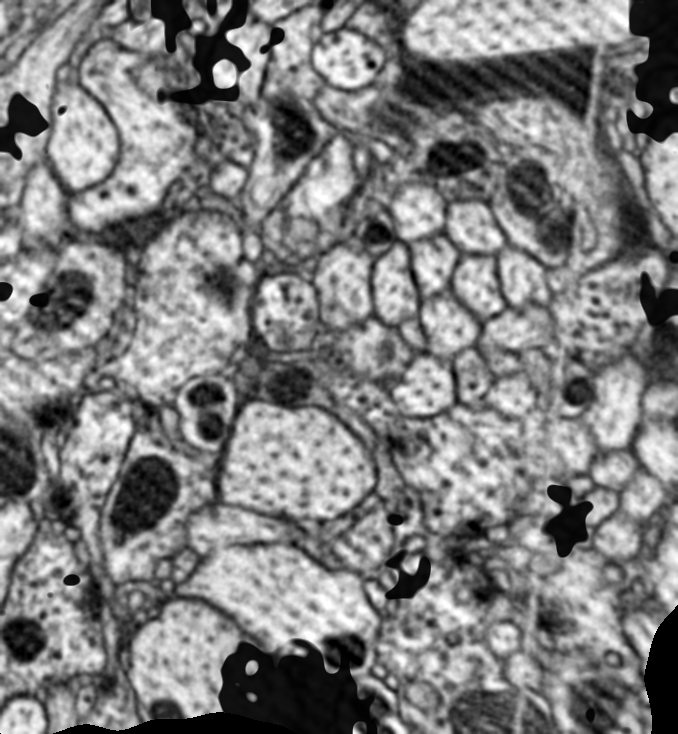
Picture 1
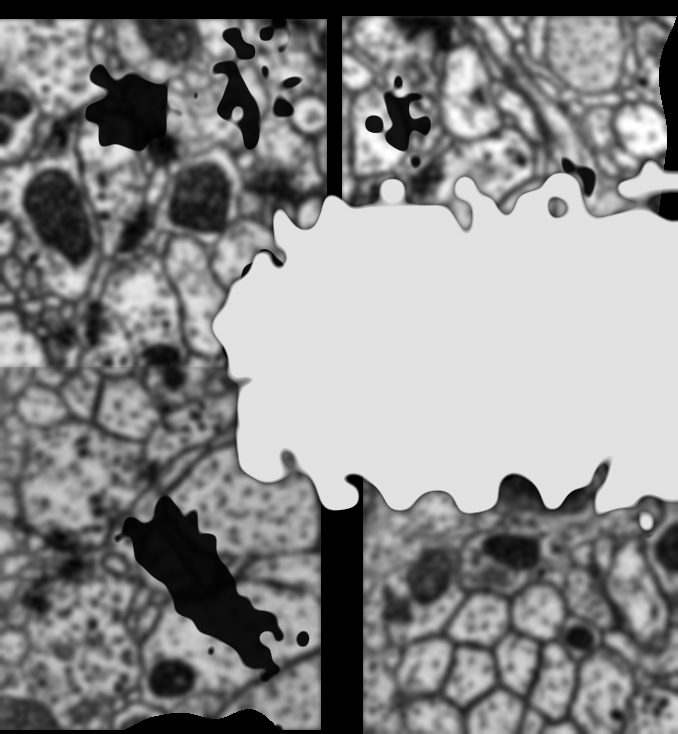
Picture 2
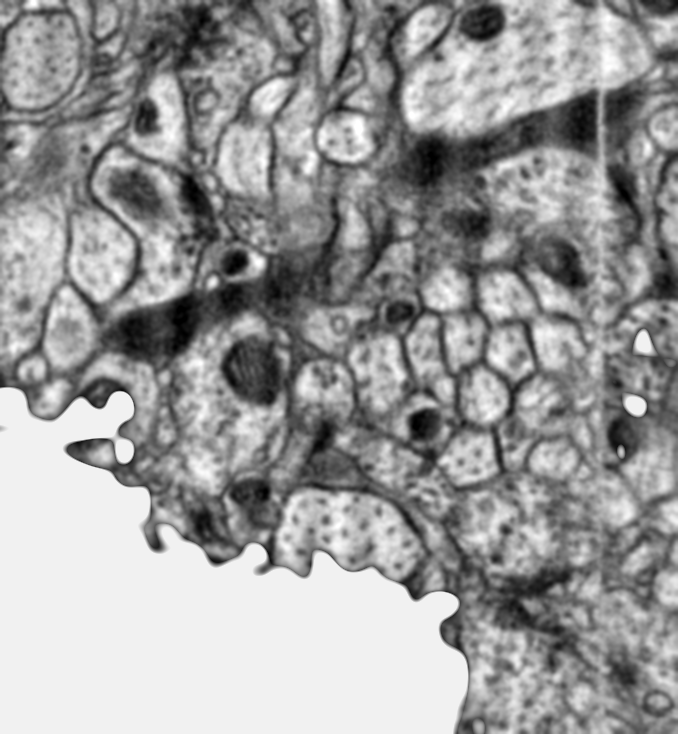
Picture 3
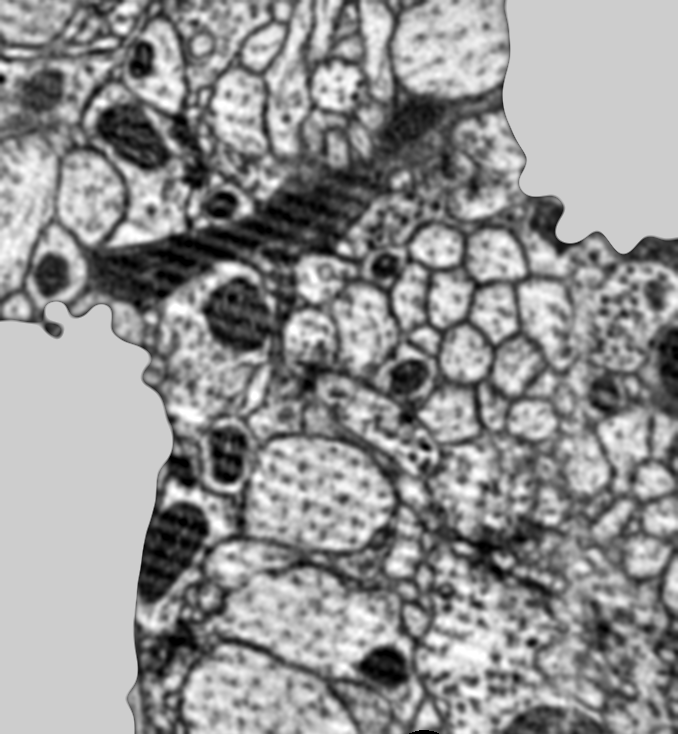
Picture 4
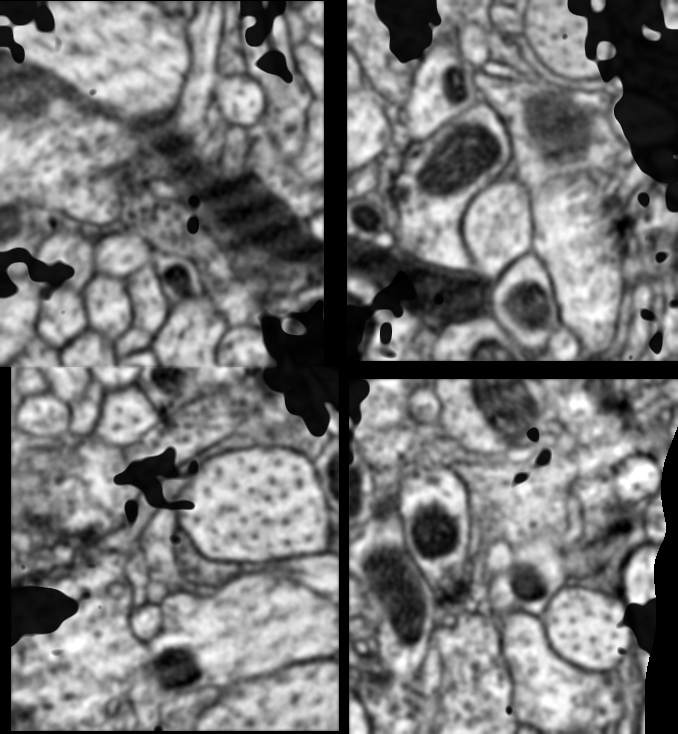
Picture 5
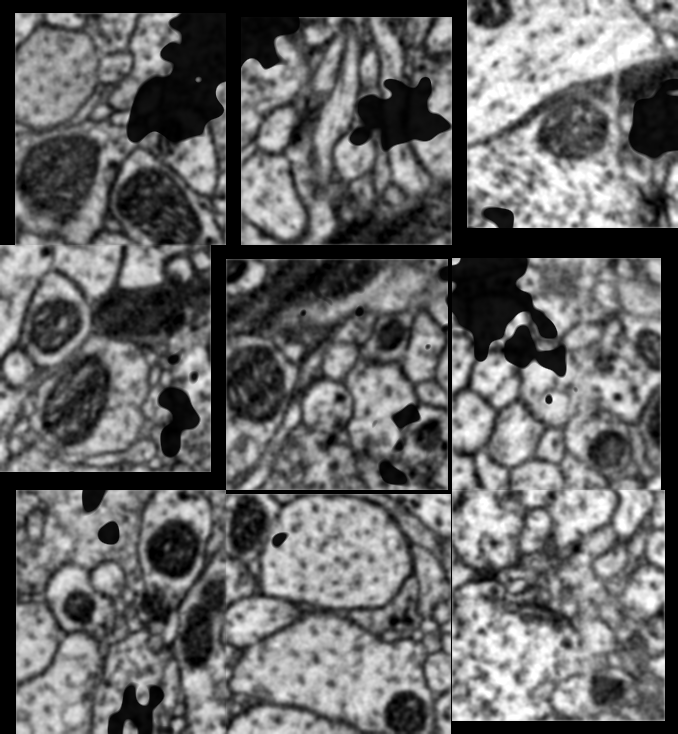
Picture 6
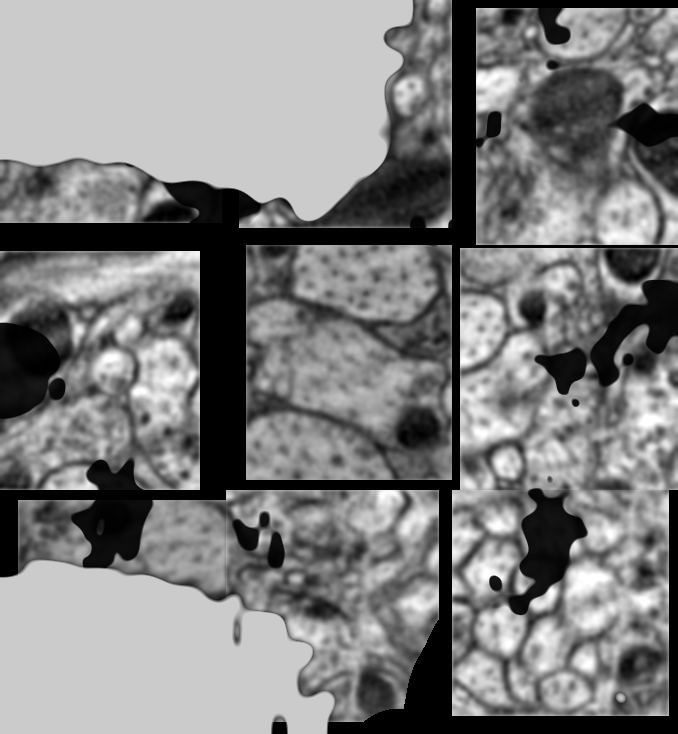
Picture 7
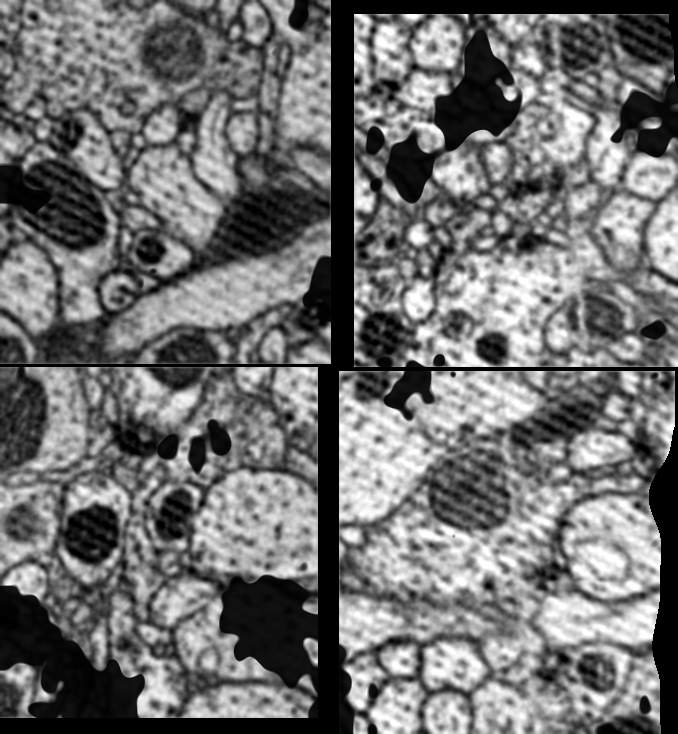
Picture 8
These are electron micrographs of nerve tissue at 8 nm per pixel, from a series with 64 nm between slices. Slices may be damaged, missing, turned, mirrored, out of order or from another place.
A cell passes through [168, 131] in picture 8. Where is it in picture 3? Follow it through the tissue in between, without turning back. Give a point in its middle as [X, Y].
[266, 99]

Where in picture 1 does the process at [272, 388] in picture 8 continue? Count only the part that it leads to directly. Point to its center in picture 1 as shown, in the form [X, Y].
[342, 278]

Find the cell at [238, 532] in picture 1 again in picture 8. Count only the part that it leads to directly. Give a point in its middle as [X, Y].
[177, 598]

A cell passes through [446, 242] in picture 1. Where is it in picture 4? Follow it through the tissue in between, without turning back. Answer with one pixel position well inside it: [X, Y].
[450, 292]

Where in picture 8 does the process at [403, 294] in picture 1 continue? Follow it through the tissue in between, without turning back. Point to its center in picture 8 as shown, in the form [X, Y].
[360, 680]

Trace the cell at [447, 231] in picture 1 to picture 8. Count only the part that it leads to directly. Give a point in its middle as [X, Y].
[446, 664]

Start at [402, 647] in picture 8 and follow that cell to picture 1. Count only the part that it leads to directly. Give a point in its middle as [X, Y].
[417, 210]

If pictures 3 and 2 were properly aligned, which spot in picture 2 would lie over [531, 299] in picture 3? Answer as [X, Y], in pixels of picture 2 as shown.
[449, 626]

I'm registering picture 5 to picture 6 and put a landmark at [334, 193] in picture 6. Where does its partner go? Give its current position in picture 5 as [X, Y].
[261, 140]

